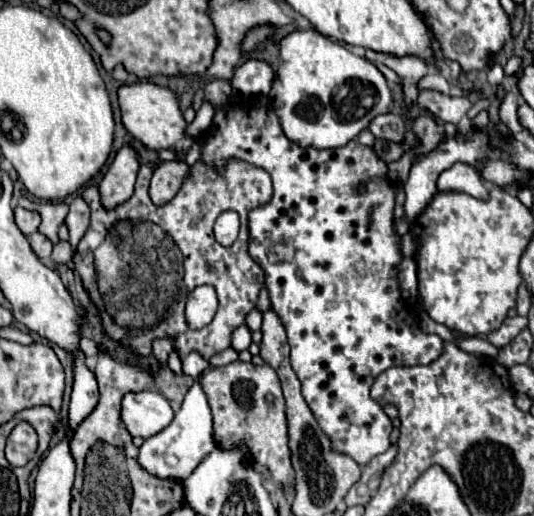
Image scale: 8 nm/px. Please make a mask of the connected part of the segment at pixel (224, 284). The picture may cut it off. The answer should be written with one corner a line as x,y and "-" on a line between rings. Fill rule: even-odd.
229,160
225,166
227,168
225,168
223,174
215,174
203,162
197,162
189,170
189,178
183,182
177,196
171,202
167,202
165,206
153,206
153,202
149,198
149,178
153,174
153,164
143,164
141,166
133,196
125,204
121,204
113,210
105,210
101,206
97,186
85,188
83,190
83,200
91,208
91,226
89,226
87,234
83,236
83,240
79,242
79,246
73,254
75,272
81,276
83,288
89,292
89,298
93,300
97,310
105,312
101,294
99,294
97,282
95,282
97,278
95,278
93,250
105,240
111,226
121,222
121,220
149,220
149,222
161,226
175,240
179,250
183,252
183,258
185,258
183,286
187,290
193,290
195,286
211,284
217,290
217,296
219,296
219,310
217,310
213,322
199,330
199,350
197,352
205,360
209,360
213,354
231,346
231,332
237,326
245,324
245,316
257,304
257,296
259,296
259,290
263,286
263,270
251,260
251,256
247,252
247,242
249,242
247,214
253,208
257,208
261,204
267,204
273,196
271,176
263,168
257,168
257,166
253,166
249,162
243,162
243,160
-
225,210
235,210
241,218
239,236
233,242
233,246
229,246
229,248
221,246
213,236
213,222
-
205,228
207,228
207,236
205,236
-
209,266
211,266
211,270
209,270

